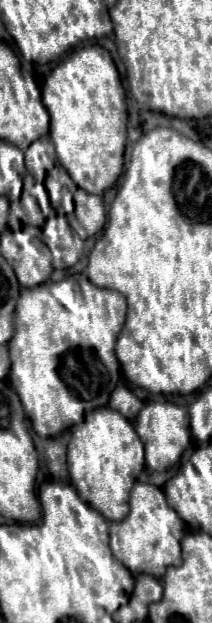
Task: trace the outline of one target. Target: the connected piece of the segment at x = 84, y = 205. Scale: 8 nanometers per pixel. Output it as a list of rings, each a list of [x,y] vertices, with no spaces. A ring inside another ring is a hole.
[[[84,190],[74,192],[74,206],[76,206],[76,218],[84,226],[84,230],[94,236],[104,228],[106,212],[102,206],[102,198],[88,194]]]

